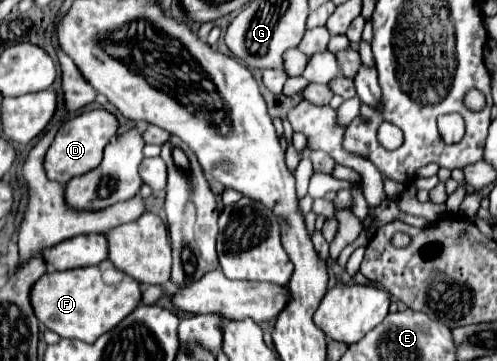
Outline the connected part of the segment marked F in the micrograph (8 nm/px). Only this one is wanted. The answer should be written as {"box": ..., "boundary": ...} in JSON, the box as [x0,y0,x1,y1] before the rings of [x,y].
{"box":[31,260,141,344],"boundary":[[[111,260],[89,268],[47,272],[31,290],[35,316],[61,338],[75,338],[89,344],[95,342],[101,334],[115,328],[141,304],[141,284],[131,276],[123,276],[119,284],[105,284],[101,276],[107,268],[113,268]]]}

